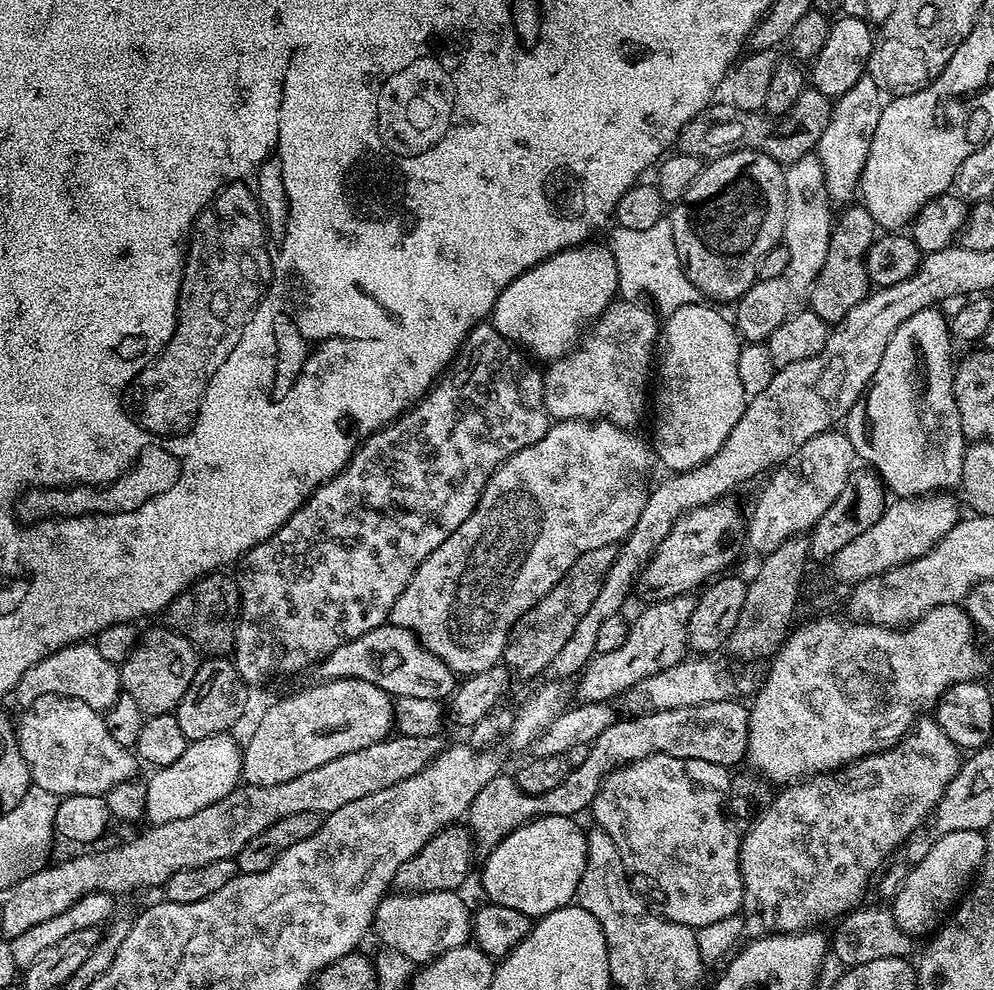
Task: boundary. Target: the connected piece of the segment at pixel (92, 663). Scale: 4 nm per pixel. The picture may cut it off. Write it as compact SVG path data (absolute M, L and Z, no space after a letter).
M81 642L71 644L30 666L26 674L18 682L14 693L14 700L20 706L27 706L34 702L36 696L65 696L74 698L78 702L86 702L95 712L107 712L108 707L120 696L120 669L115 664L106 662L102 654L98 654L95 643Z

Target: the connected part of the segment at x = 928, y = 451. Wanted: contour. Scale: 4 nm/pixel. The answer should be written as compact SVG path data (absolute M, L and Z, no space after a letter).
M939 307L923 308L918 314L910 314L910 318L894 330L890 342L886 342L886 354L882 354L874 378L842 421L842 431L850 438L853 453L864 459L861 461L883 480L885 489L893 497L911 498L959 489L966 441L952 389L952 344L954 337L949 317Z

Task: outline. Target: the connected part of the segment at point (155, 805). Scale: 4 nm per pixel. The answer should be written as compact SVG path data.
M223 732L222 734L214 734L210 738L202 738L201 740L191 741L186 750L186 754L182 754L182 758L177 758L175 762L170 762L170 766L165 768L157 768L151 774L152 777L147 777L146 783L148 789L146 790L146 810L144 811L147 823L149 825L161 824L162 822L174 822L174 818L186 818L189 814L198 814L198 810L210 806L214 802L218 802L218 798L226 798L226 794L230 794L234 789L241 787L242 784L242 762L244 761L244 754L241 745L236 745L235 735Z

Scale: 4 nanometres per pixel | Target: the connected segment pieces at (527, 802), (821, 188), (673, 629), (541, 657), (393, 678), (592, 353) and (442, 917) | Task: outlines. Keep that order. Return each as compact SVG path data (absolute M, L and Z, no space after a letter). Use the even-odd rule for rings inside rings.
M739 699L706 702L698 706L686 706L674 710L644 710L641 716L616 719L588 749L586 762L577 768L569 768L566 778L562 778L554 790L546 794L526 794L518 786L515 778L508 774L495 776L482 790L478 798L468 807L466 827L472 834L475 847L481 853L491 852L502 838L506 838L516 828L537 820L540 816L579 817L579 812L587 813L592 800L598 794L600 782L608 773L623 764L636 762L651 756L686 758L698 762L714 762L714 766L731 769L745 759L748 749L748 708L739 704Z
M815 154L803 156L798 162L787 165L784 170L786 182L786 222L784 223L784 239L782 246L790 250L790 262L786 271L778 274L778 278L769 280L757 279L746 294L735 301L736 316L734 323L741 341L752 344L766 342L786 318L805 307L808 294L812 291L812 283L822 270L822 262L826 262L826 250L830 246L834 212L830 207L828 191L824 185L824 171Z
M685 594L657 600L647 605L648 609L637 620L633 619L628 626L626 642L613 650L611 654L597 652L589 660L584 671L578 676L580 682L579 699L585 704L610 702L614 696L635 689L646 678L658 674L662 670L670 670L678 662L689 655L688 627L690 614L694 614L696 596Z
M611 544L598 546L598 550L586 550L586 554L582 554L582 558L578 558L578 562L574 562L574 566L570 566L568 573L554 585L550 594L546 594L546 598L539 600L534 607L526 610L526 614L522 614L522 618L518 618L518 622L514 622L504 647L502 660L517 677L536 676L539 672L540 675L547 673L550 662L554 662L554 657L561 652L562 646L570 639L570 634L574 634L578 622L582 622L586 610L590 610L594 598L598 598L598 590L602 590L602 582L615 561L616 548Z
M391 622L366 630L366 634L338 646L338 650L320 661L318 671L320 680L358 678L374 682L374 686L393 698L434 698L444 702L456 691L458 683L457 673L452 672L446 662L430 654L410 629Z
M633 299L614 300L608 305L606 311L600 317L597 317L593 325L594 334L590 335L584 342L583 340L572 351L565 356L555 360L547 365L546 371L543 373L544 377L544 405L548 411L549 417L553 421L559 422L562 420L609 420L612 424L617 424L618 427L625 430L635 429L636 423L643 418L644 412L646 416L646 397L650 392L650 377L653 375L654 357L656 342L659 339L659 319L657 313L648 305L648 307L640 304L641 301Z
M397 891L393 894L385 895L379 906L376 908L376 918L374 921L374 932L380 935L380 944L385 948L398 950L398 954L406 954L412 963L423 966L430 960L436 960L446 950L454 950L458 946L469 943L472 935L473 913L468 912L464 905L464 900L460 897L459 891L455 892L402 892Z

